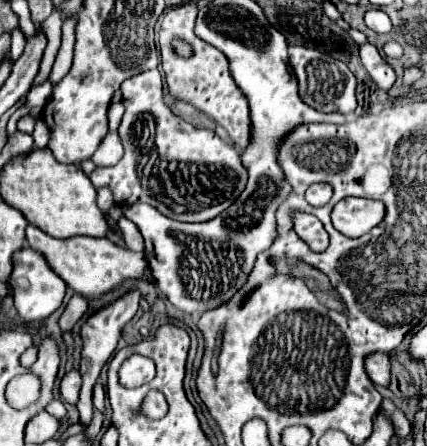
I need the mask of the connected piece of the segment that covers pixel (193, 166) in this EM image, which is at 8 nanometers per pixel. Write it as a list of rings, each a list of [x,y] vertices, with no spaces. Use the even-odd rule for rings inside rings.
[[[158,69],[141,73],[127,79],[121,85],[125,113],[119,125],[119,135],[125,147],[123,159],[113,167],[97,167],[89,179],[95,189],[109,187],[115,205],[149,203],[159,209],[165,217],[177,221],[209,221],[223,213],[231,203],[217,203],[225,199],[225,183],[213,175],[213,165],[209,159],[221,159],[229,163],[229,169],[241,173],[241,185],[245,185],[245,169],[241,165],[241,155],[233,145],[223,143],[213,131],[197,129],[177,117],[163,101],[163,79]],[[181,163],[171,175],[169,165]]]

